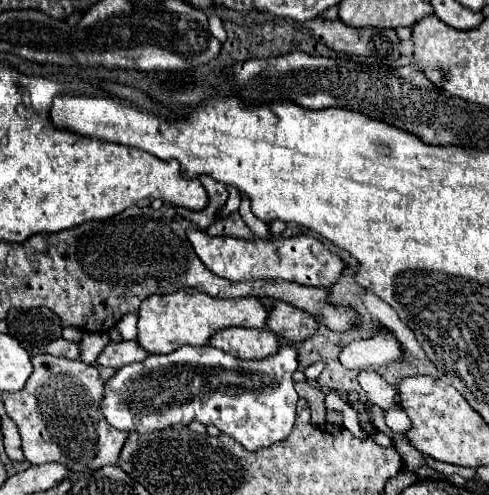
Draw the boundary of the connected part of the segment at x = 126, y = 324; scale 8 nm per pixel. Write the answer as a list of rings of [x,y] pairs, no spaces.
[[[135,314],[123,316],[121,322],[117,324],[117,330],[123,340],[135,340],[137,338],[137,316]]]

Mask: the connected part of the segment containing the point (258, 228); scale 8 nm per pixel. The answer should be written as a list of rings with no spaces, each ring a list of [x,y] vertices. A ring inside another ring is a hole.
[[[247,198],[241,200],[239,214],[243,216],[243,220],[247,222],[247,226],[251,228],[251,232],[253,232],[255,236],[259,236],[261,240],[267,240],[267,238],[269,238],[269,224],[263,224],[259,218],[253,216],[253,212],[251,212],[251,208],[249,208],[249,204],[247,204]]]

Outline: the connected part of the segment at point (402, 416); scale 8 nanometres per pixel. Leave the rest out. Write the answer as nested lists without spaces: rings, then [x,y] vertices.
[[[387,410],[385,412],[385,422],[399,436],[405,436],[407,430],[411,428],[411,420],[407,418],[407,414],[403,410]]]

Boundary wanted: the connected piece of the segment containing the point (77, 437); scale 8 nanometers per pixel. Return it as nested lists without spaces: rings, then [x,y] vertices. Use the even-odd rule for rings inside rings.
[[[37,354],[31,362],[35,370],[25,388],[1,394],[7,416],[19,428],[25,460],[29,464],[59,462],[69,466],[73,472],[87,472],[117,464],[117,456],[127,434],[107,424],[101,412],[105,380],[99,376],[97,366],[51,354]]]

